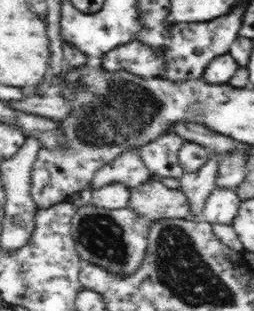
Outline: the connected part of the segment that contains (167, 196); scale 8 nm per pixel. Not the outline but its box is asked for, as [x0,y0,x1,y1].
[129,182,193,221]

